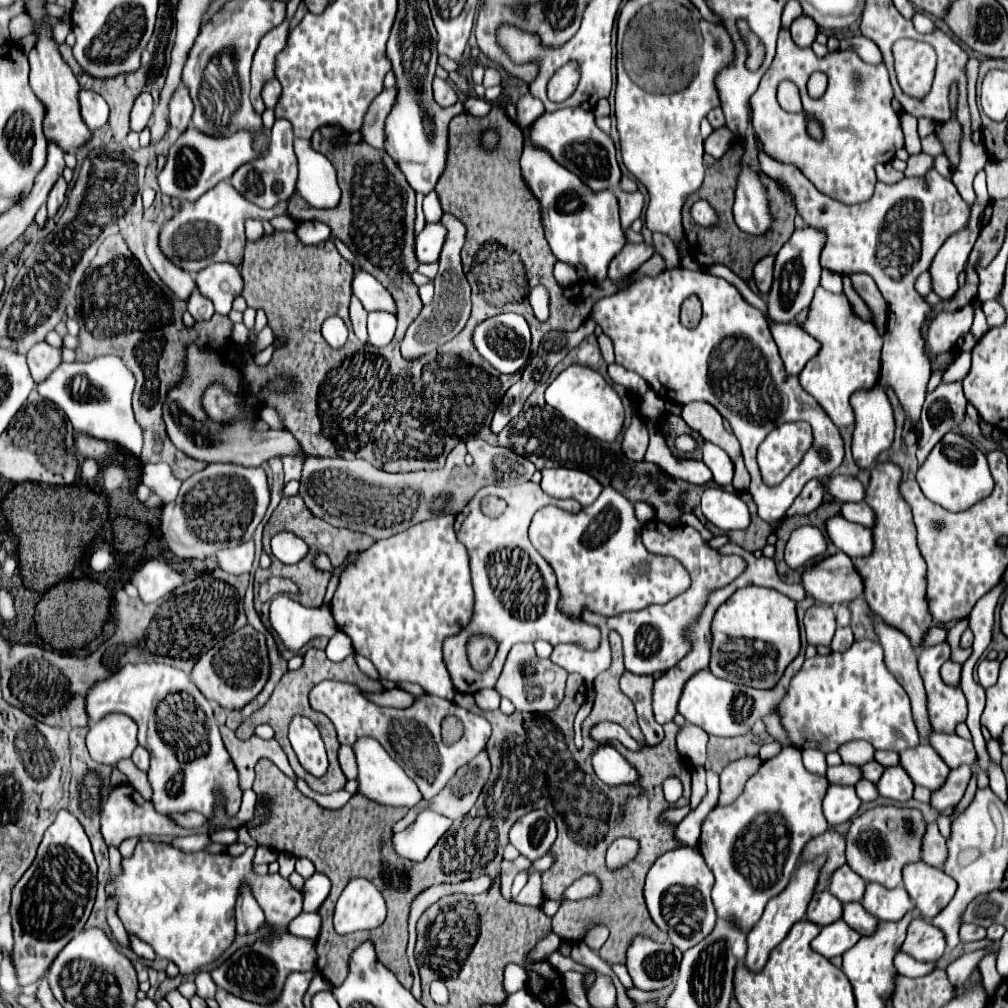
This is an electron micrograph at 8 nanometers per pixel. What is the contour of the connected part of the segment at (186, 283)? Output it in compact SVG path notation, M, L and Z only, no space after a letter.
M157 220L153 224L153 228L149 230L147 234L147 258L153 266L153 270L157 272L157 276L163 280L163 284L179 298L179 300L189 300L191 292L195 290L195 282L191 278L189 272L177 268L175 264L171 264L169 260L165 260L163 252L159 250L159 244L157 244L157 236L159 236L159 230L161 230L161 220Z

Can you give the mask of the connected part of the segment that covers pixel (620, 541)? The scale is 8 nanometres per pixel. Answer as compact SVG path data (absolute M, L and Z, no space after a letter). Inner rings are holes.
M607 486L593 502L593 506L587 506L577 514L565 512L557 506L541 508L531 520L529 538L537 552L555 570L561 602L567 612L579 614L583 608L593 610L593 604L597 604L597 610L593 612L615 616L627 610L641 610L651 604L665 604L677 594L685 592L691 584L687 570L681 568L675 558L655 556L645 550L645 546L639 542L639 530L641 522L633 514L633 504L615 488ZM599 540L603 552L599 548ZM593 562L601 562L601 568L595 570L595 580ZM593 592L597 592L595 602Z

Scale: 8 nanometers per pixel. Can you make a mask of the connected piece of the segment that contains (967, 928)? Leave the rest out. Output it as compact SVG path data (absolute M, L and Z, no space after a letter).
M963 924L959 934L961 934L961 940L963 940L963 942L983 940L983 938L985 938L985 928L983 928L983 926L975 926L975 924Z

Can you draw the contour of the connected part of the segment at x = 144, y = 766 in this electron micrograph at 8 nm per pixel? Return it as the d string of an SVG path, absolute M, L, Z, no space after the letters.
M137 746L135 752L133 752L133 762L139 770L149 770L149 752L143 748L143 746Z

